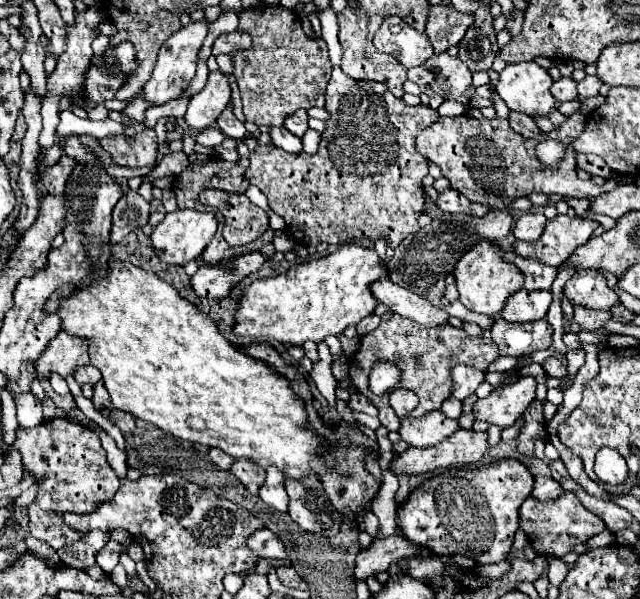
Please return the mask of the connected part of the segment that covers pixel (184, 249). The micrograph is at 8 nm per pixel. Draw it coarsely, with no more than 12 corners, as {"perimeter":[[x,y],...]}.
{"perimeter":[[177,209],[153,229],[161,261],[185,265],[217,231],[213,213]]}

